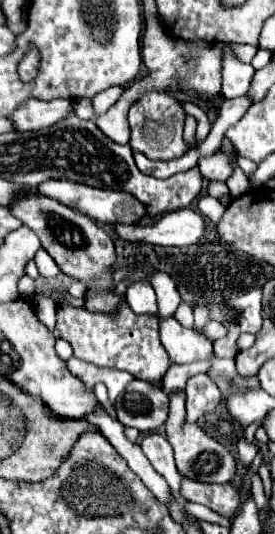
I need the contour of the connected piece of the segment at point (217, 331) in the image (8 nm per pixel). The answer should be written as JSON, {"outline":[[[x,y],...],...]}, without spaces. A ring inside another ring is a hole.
{"outline":[[[211,321],[207,327],[205,327],[205,333],[203,333],[205,337],[213,337],[213,339],[219,339],[219,337],[223,337],[223,335],[227,335],[227,329],[223,327],[223,323],[219,323],[219,321]]]}

